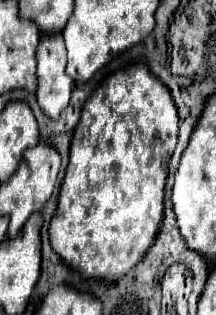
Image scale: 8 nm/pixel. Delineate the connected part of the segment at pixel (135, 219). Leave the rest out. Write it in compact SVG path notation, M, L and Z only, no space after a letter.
M144 62L134 64L128 70L120 70L116 72L106 84L102 84L100 88L96 88L96 92L86 100L84 108L82 108L82 116L80 122L74 130L72 136L72 144L70 144L70 162L66 168L66 176L64 176L64 186L60 188L60 198L58 198L58 206L56 206L56 214L50 222L50 244L54 248L54 252L76 272L80 272L84 278L98 278L98 280L106 280L106 282L116 282L120 280L124 274L128 274L148 252L148 246L154 242L160 222L162 222L162 210L164 210L164 184L166 184L166 176L168 176L168 164L170 164L170 156L174 152L178 140L178 110L174 106L174 100L170 96L170 90L150 72L150 68Z

